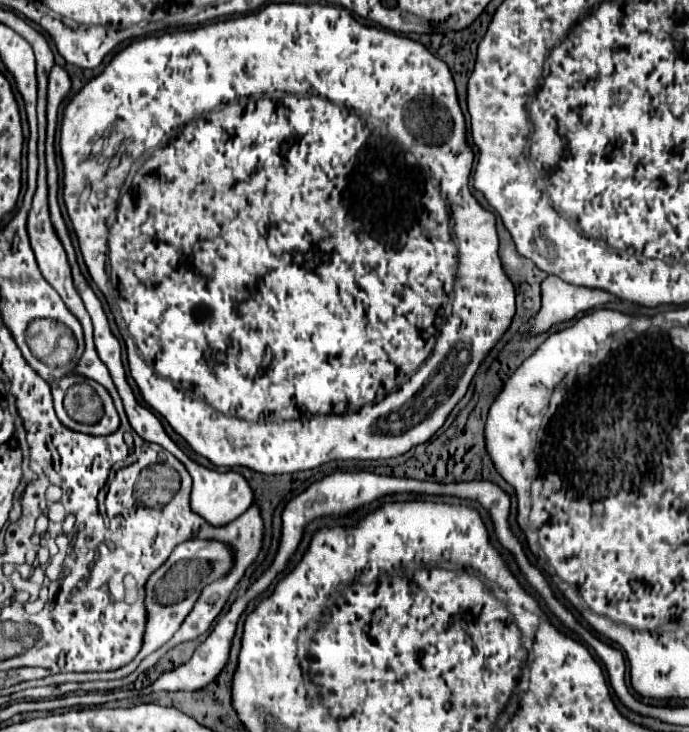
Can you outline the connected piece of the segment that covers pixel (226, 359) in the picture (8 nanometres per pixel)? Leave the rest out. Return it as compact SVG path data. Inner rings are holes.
M272 1L245 17L149 35L121 49L103 73L85 83L85 87L69 99L63 111L59 149L63 161L63 199L87 271L101 293L106 293L108 297L112 286L107 257L111 273L117 277L117 307L125 329L131 333L129 339L123 339L127 345L129 371L145 403L161 413L173 431L181 435L195 453L209 459L213 465L227 469L247 467L265 475L305 471L335 459L399 457L429 441L443 427L453 407L463 399L479 365L505 335L515 315L515 287L505 275L497 253L496 216L483 209L469 191L473 151L471 147L465 147L465 141L465 119L459 109L453 77L447 65L439 57L431 55L419 41L387 29L383 31L373 25L363 25L351 11L339 5ZM111 123L117 123L119 131L133 139L133 145L141 143L149 149L149 155L137 171L129 193L123 197L119 197L119 189L131 163L121 163L111 169L109 161L99 165L97 155L93 153L93 145L105 135L105 129ZM409 129L419 129L419 139ZM455 143L461 143L463 147L457 149L457 155L453 151L451 157L445 151L449 151ZM115 209L117 221L109 227L107 237L107 233L103 235L103 225L107 225L107 219L115 213ZM281 265L287 265L285 273L281 273ZM175 377L181 377L181 383L189 385L195 395L181 391L181 387L175 385Z

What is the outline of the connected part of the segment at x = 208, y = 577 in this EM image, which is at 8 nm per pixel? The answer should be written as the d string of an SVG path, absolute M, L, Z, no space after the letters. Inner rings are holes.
M191 539L191 541L177 545L173 549L173 553L169 555L169 559L145 583L145 601L143 603L145 603L145 611L147 611L147 623L145 623L145 633L143 633L143 647L137 653L137 657L117 671L109 671L109 673L59 673L59 675L39 679L39 683L41 685L59 685L59 683L67 683L67 681L77 681L77 683L95 681L95 679L107 681L107 679L121 679L121 677L133 673L137 669L137 665L143 661L143 657L147 657L149 653L153 653L155 649L159 649L161 645L165 645L173 637L173 633L181 627L183 619L193 609L193 603L197 601L197 595L201 593L201 589L207 583L225 575L231 567L231 561L233 561L233 557L231 557L229 547L225 547L219 541Z

